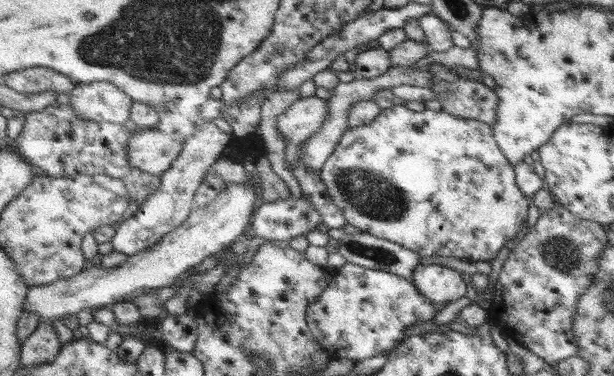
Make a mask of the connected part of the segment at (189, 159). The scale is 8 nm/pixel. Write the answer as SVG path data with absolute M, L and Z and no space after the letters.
M208 123L202 131L188 137L180 156L174 160L168 171L162 175L163 182L159 191L144 201L140 210L128 221L122 221L119 229L112 239L116 251L128 256L136 255L138 252L155 246L168 233L183 226L194 209L195 194L213 165L218 161L224 151L227 151L230 143L233 143L233 134L222 131L218 125Z

